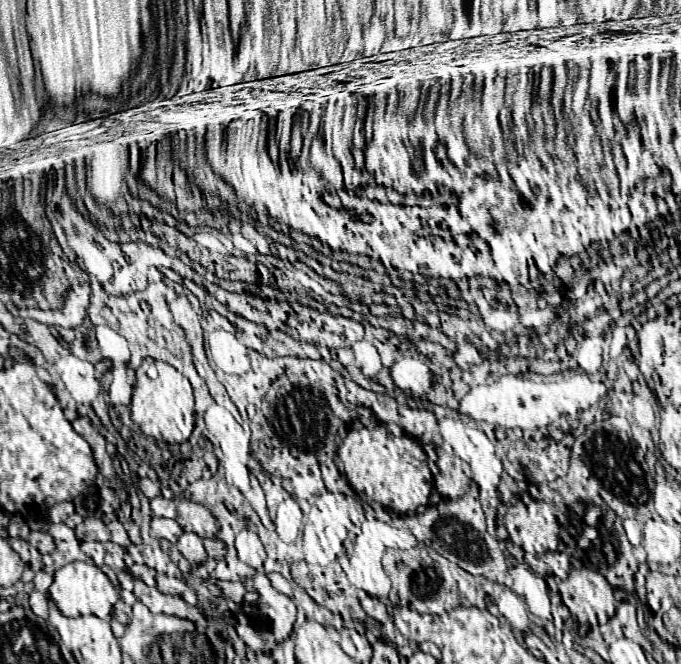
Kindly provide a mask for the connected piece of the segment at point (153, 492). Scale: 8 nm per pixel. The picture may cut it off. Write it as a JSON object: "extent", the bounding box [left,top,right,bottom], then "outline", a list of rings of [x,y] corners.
{"extent":[138,478,161,500],"outline":[[[140,478],[138,486],[143,494],[150,500],[161,494],[161,484],[158,480],[152,481],[149,478]]]}

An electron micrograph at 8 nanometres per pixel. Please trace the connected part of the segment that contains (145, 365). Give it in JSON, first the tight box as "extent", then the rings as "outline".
{"extent":[131,357,195,444],"outline":[[[150,357],[144,359],[137,368],[137,382],[133,388],[131,402],[131,420],[141,428],[145,436],[153,436],[155,440],[163,440],[167,444],[181,444],[189,440],[195,424],[193,390],[189,380],[167,362],[156,362]]]}

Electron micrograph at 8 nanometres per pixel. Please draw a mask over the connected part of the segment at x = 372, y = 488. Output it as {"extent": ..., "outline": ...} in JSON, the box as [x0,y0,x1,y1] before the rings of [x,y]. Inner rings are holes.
{"extent":[339,424,433,512],"outline":[[[383,424],[373,430],[351,430],[339,446],[339,460],[357,494],[365,494],[393,512],[415,512],[429,502],[433,476],[427,466],[427,454],[413,438],[393,436]]]}

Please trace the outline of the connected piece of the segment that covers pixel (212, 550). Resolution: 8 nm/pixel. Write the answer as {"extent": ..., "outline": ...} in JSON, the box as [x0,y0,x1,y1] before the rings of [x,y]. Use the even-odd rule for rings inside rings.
{"extent":[205,538,225,560],"outline":[[[217,538],[205,540],[205,550],[209,554],[209,560],[221,560],[225,556],[225,546]]]}

